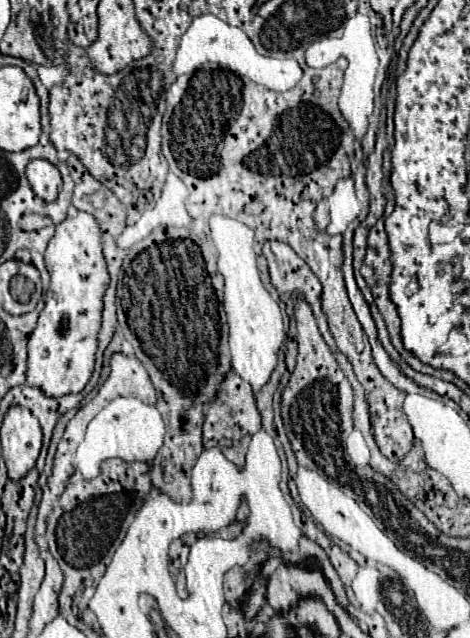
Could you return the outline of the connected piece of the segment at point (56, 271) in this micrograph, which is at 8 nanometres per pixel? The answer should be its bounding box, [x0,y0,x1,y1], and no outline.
[26,213,110,397]

